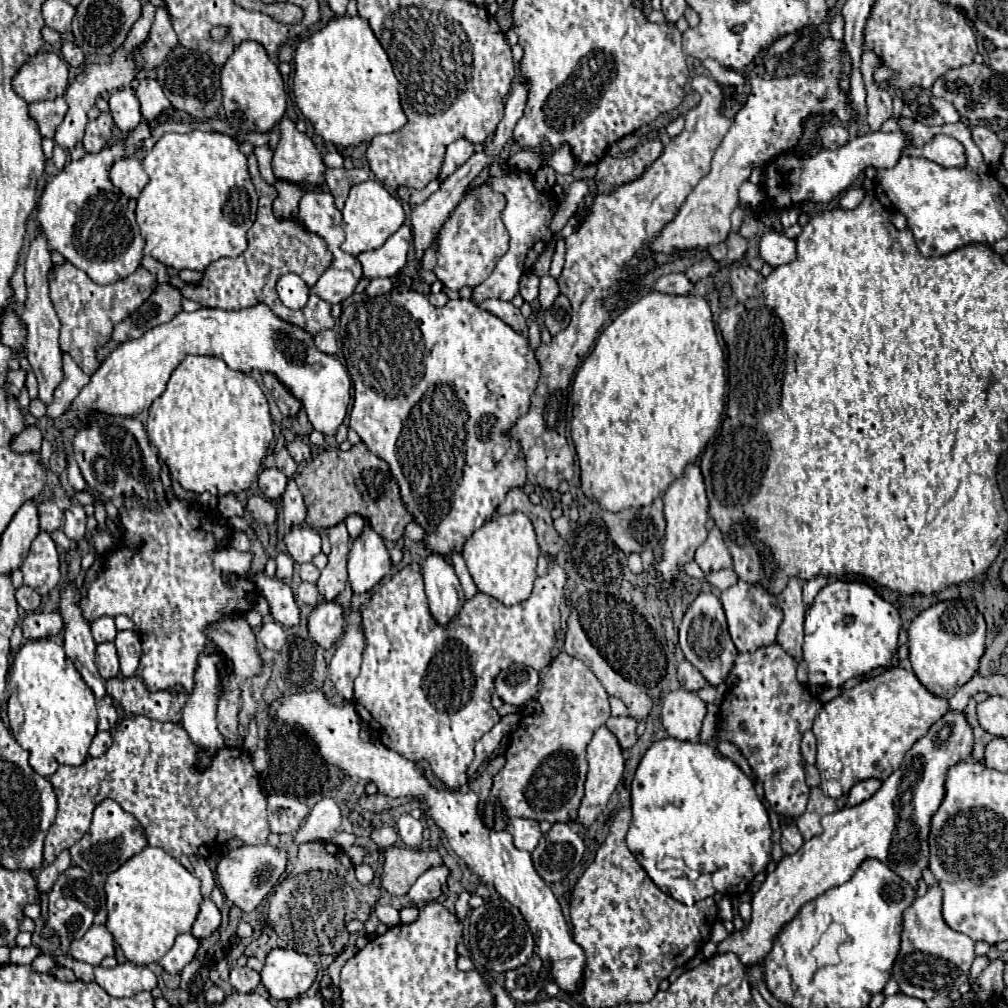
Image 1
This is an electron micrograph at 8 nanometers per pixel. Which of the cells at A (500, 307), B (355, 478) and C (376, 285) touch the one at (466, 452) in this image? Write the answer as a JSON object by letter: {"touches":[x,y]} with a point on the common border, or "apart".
{"A":{"touches":[500,319]},"B":{"touches":[392,475]},"C":{"touches":[380,294]}}

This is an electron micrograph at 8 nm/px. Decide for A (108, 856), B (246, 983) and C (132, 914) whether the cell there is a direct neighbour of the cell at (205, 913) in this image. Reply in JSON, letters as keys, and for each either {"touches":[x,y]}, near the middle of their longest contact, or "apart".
{"A":"apart","B":"apart","C":{"touches":[197,913]}}

